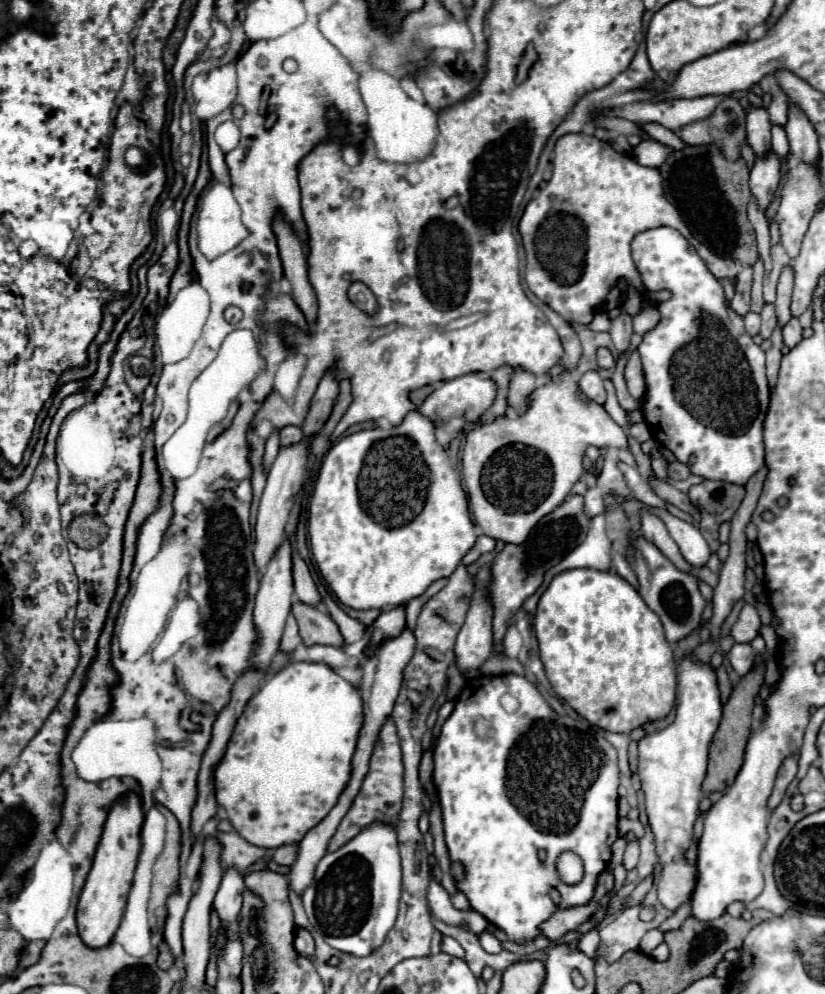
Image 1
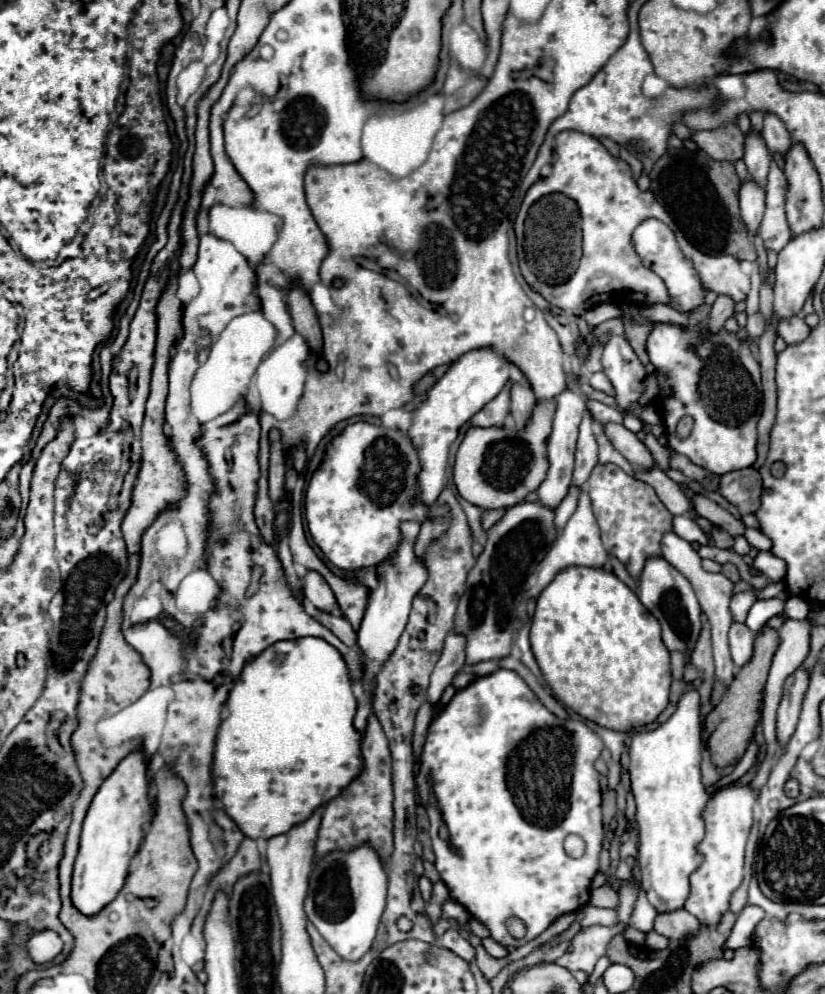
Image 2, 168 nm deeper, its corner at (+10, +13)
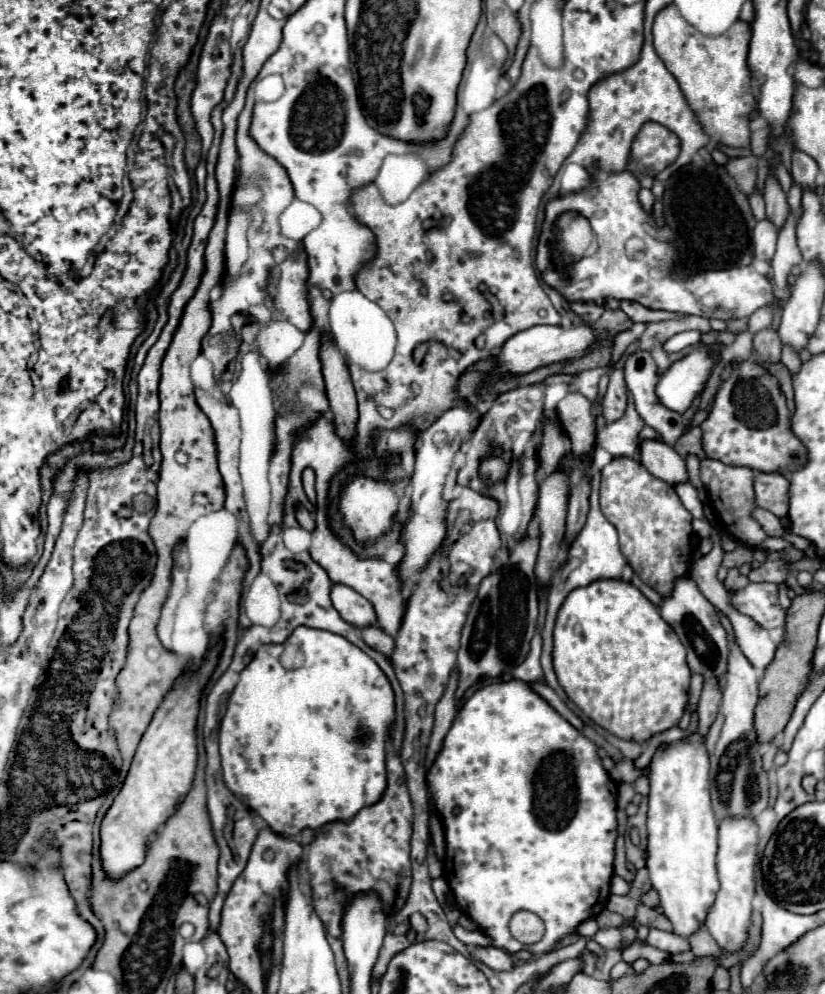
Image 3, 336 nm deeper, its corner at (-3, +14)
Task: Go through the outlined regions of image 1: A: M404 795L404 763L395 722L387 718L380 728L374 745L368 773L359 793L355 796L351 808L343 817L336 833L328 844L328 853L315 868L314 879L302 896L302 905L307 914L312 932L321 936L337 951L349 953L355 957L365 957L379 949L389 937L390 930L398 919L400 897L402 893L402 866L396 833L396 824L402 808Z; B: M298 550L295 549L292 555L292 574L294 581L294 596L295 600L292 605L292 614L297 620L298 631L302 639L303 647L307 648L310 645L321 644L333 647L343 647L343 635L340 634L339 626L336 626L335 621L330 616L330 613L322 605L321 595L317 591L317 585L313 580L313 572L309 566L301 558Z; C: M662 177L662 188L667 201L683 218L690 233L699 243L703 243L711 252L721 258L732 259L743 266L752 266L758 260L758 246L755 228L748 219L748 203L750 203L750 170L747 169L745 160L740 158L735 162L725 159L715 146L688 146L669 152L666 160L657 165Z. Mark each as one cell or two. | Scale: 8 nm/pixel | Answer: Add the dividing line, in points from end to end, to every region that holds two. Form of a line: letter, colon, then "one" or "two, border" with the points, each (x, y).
A: two, border (395, 828), (384, 822), (372, 822), (340, 847), (328, 852)
B: two, border (295, 599), (308, 604), (321, 605)
C: one

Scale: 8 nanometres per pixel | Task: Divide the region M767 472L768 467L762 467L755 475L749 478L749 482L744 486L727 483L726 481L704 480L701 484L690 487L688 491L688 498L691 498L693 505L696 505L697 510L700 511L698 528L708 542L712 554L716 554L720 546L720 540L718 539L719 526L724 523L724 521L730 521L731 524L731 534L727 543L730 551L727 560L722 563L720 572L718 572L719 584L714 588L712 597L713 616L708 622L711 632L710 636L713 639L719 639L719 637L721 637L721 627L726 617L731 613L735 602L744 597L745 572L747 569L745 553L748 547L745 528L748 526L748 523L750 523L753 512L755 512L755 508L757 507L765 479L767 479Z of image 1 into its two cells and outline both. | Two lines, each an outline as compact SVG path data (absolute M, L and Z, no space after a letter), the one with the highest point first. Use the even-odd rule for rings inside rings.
M764 466L755 475L749 478L749 482L744 485L746 489L746 495L744 496L743 502L741 502L741 506L736 511L733 518L730 519L730 528L731 534L729 537L729 541L727 546L730 548L727 560L722 563L720 567L720 572L718 572L718 585L714 588L713 591L713 616L708 622L710 629L710 636L713 639L719 639L721 637L721 627L724 624L726 617L728 617L729 613L731 613L731 609L733 609L733 605L739 599L744 597L744 584L745 584L745 572L747 569L747 563L745 563L746 552L747 552L747 543L748 538L746 537L746 527L748 523L750 523L753 512L755 512L755 508L757 507L757 503L759 501L759 496L762 493L763 485L765 483L765 479L767 479L768 467Z
M704 480L701 484L690 487L688 498L700 511L698 528L712 554L716 554L720 546L719 526L733 518L745 495L744 486L726 481Z

